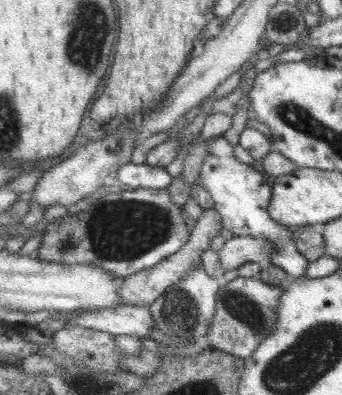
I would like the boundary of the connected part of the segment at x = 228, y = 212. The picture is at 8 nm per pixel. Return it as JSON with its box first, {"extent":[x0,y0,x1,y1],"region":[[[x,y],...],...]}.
{"extent":[196,135,308,277],"region":[[[223,135],[204,139],[203,142],[209,148],[209,153],[199,166],[201,169],[196,182],[199,182],[211,197],[221,227],[227,229],[233,237],[261,237],[265,241],[271,241],[273,254],[269,263],[293,277],[305,276],[308,262],[295,248],[292,228],[277,224],[267,214],[267,205],[271,201],[271,187],[267,185],[266,177],[251,165],[237,161],[233,156],[233,148]]]}

